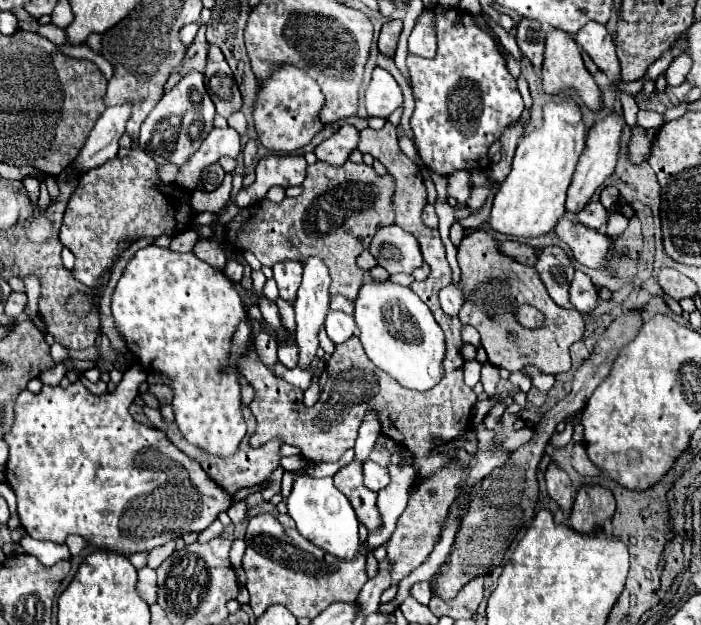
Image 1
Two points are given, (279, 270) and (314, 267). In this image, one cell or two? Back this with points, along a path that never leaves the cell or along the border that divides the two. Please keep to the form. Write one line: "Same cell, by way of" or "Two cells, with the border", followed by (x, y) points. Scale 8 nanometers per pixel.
Two cells, with the border (293, 302), (295, 302), (298, 289), (301, 285), (303, 264)

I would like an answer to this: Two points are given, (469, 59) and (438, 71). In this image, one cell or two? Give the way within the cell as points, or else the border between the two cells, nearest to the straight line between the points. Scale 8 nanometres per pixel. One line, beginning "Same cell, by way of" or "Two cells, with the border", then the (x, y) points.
Same cell, by way of (454, 64)

